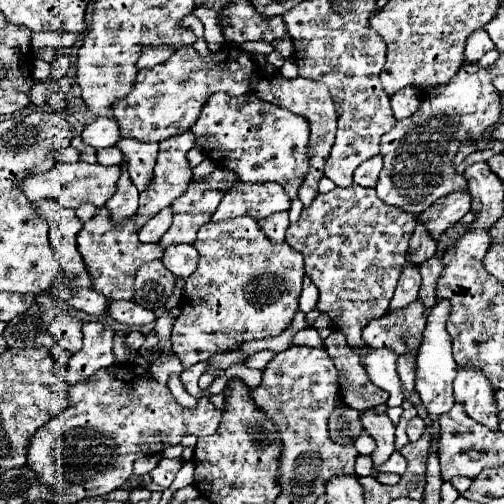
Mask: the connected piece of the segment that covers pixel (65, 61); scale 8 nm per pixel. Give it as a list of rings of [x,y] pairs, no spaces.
[[[58,54],[56,60],[52,62],[52,78],[60,78],[60,76],[66,76],[70,68],[70,58],[64,56],[64,54]]]

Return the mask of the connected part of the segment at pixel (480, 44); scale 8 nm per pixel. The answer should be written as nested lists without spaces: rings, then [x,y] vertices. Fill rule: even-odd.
[[[480,30],[480,32],[474,32],[470,38],[468,38],[468,44],[466,44],[466,60],[468,62],[478,62],[488,50],[492,50],[492,40],[490,36]]]

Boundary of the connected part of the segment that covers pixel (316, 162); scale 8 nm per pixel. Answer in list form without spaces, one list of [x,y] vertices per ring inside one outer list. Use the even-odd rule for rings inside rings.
[[[272,74],[272,76],[262,76],[260,84],[256,86],[256,96],[260,96],[266,102],[278,104],[282,108],[292,110],[294,114],[306,116],[310,120],[310,170],[304,178],[304,184],[298,190],[298,198],[302,200],[304,208],[312,204],[312,200],[318,196],[318,180],[324,176],[324,164],[326,158],[330,154],[330,148],[334,144],[334,134],[336,134],[336,112],[334,112],[334,102],[332,96],[328,92],[328,88],[324,84],[316,84],[304,78],[294,78],[294,80],[286,80],[280,74]]]

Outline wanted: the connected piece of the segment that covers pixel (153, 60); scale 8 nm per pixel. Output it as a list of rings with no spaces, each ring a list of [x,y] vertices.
[[[144,46],[140,52],[140,58],[136,62],[136,68],[138,70],[154,68],[158,64],[164,64],[170,56],[172,56],[172,46],[152,46],[152,48]]]

